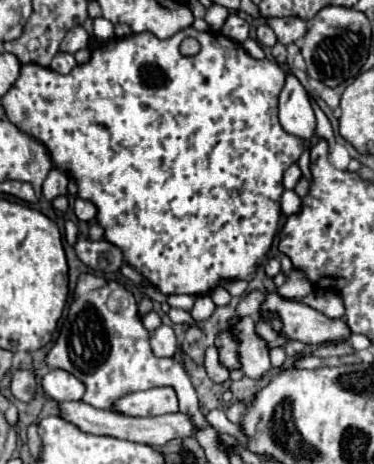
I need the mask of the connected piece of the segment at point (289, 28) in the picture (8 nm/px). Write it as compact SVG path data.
M270 18L266 24L274 30L278 42L284 46L300 40L306 34L306 22L300 18Z

